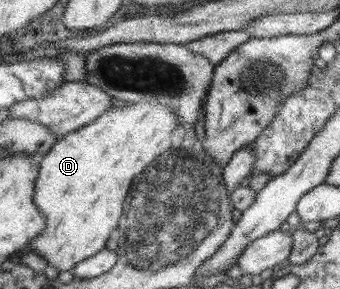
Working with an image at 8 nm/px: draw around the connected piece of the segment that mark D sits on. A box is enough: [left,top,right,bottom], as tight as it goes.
[31,101,181,270]

